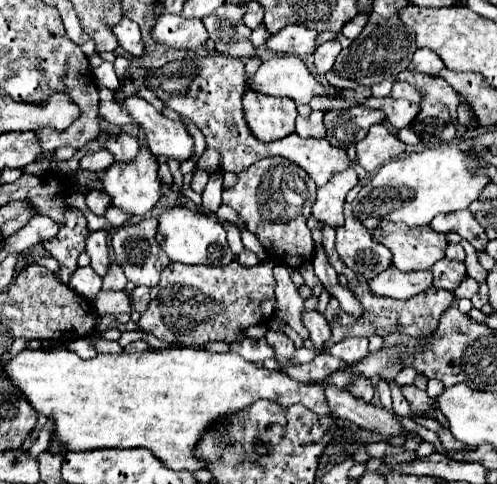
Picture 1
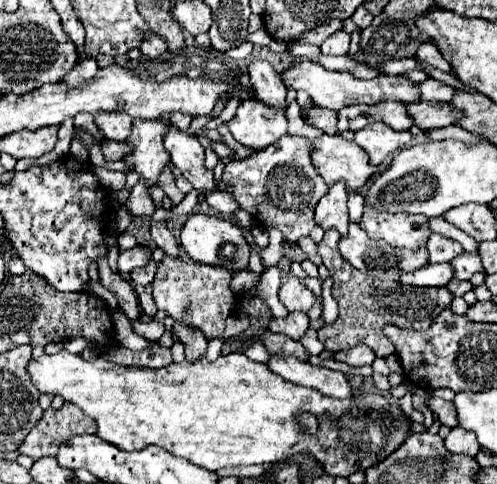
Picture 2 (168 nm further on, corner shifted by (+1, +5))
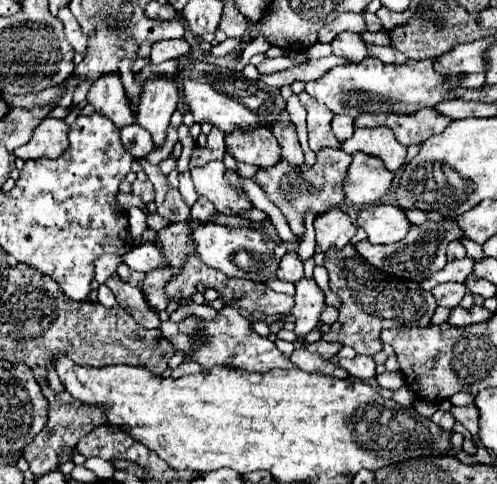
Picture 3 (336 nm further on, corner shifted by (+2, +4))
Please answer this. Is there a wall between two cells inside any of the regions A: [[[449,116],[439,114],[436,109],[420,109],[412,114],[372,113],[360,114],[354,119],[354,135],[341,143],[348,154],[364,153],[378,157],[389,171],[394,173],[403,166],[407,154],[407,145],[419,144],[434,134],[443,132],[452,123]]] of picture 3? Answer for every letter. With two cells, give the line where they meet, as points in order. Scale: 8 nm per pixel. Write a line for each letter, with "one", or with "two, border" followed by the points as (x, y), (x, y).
A: two, border (355, 129), (360, 127), (386, 126), (397, 139), (406, 145)

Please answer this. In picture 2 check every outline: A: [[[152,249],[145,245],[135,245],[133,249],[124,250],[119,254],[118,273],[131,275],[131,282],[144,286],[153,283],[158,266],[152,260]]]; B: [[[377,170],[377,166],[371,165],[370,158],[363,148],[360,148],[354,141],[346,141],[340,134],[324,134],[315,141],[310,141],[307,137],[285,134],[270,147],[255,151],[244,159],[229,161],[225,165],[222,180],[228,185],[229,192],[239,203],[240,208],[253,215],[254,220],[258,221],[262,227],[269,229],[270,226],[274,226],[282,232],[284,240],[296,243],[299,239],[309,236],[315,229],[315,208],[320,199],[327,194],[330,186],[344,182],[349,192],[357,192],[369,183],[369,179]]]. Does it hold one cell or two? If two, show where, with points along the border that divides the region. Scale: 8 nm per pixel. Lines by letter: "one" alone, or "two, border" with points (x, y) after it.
A: two, border (152, 260), (143, 266), (135, 266), (128, 273)
B: two, border (312, 141), (313, 150), (311, 158), (313, 164), (329, 186)

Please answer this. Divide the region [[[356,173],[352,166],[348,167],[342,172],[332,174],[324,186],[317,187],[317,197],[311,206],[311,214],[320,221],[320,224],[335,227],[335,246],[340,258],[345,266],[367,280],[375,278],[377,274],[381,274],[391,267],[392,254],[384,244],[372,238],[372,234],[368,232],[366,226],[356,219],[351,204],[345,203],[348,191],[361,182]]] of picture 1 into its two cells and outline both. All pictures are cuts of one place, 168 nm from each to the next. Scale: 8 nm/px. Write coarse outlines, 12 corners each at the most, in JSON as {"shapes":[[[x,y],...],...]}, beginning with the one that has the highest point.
{"shapes":[[[354,168],[317,187],[311,214],[327,226],[344,223],[346,194],[361,181]],[[343,205],[335,246],[345,266],[375,278],[391,267],[392,254]]]}

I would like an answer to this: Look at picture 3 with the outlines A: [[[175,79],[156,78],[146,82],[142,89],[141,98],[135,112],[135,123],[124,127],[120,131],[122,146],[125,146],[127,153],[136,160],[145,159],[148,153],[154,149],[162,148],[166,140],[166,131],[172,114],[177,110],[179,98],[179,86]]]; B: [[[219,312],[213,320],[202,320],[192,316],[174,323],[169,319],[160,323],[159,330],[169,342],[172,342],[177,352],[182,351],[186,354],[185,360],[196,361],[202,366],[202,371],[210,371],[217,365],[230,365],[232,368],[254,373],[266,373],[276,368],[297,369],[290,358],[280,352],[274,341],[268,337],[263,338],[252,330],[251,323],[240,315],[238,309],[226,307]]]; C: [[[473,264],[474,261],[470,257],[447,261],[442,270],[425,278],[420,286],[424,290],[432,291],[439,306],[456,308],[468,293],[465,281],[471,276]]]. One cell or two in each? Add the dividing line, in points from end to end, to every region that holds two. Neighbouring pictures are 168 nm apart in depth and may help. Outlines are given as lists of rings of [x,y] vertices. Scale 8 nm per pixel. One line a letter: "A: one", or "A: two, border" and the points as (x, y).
A: two, border (134, 123), (137, 123), (148, 132), (155, 148)
B: one
C: two, border (464, 282), (444, 282), (430, 290)

